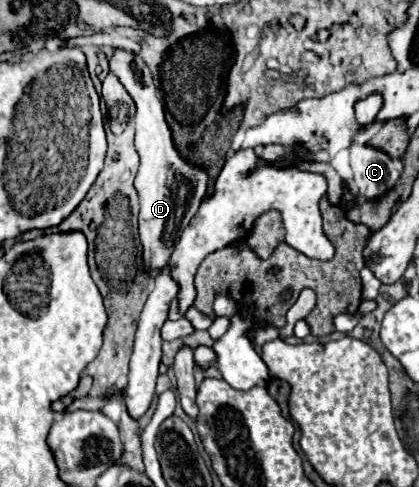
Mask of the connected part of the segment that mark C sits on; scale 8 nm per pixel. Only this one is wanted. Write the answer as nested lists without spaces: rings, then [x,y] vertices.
[[[352,144],[350,162],[354,170],[354,184],[364,198],[380,198],[400,178],[400,168],[384,150],[370,144]]]

